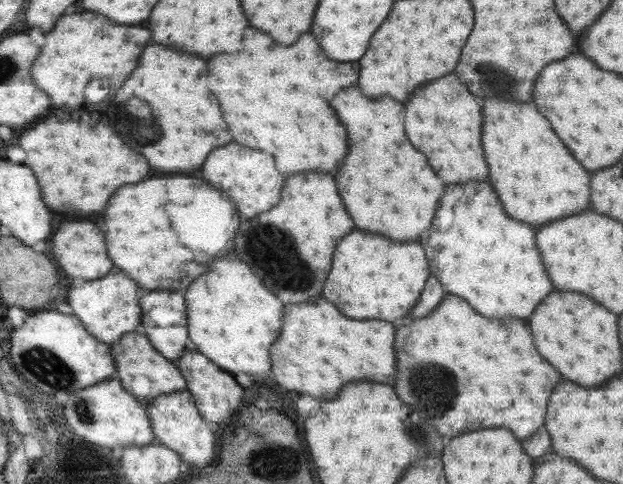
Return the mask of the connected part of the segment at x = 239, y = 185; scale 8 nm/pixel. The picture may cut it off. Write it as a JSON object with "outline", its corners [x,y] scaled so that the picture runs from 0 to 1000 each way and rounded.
{"outline":[[[366,298],[353,310],[340,310],[340,326],[327,335],[327,368],[350,393],[356,393],[363,405],[372,409],[372,417],[382,430],[382,442],[388,455],[408,450],[417,438],[430,438],[449,417],[456,364],[443,351],[440,331],[427,314],[401,310],[395,302]]]}

